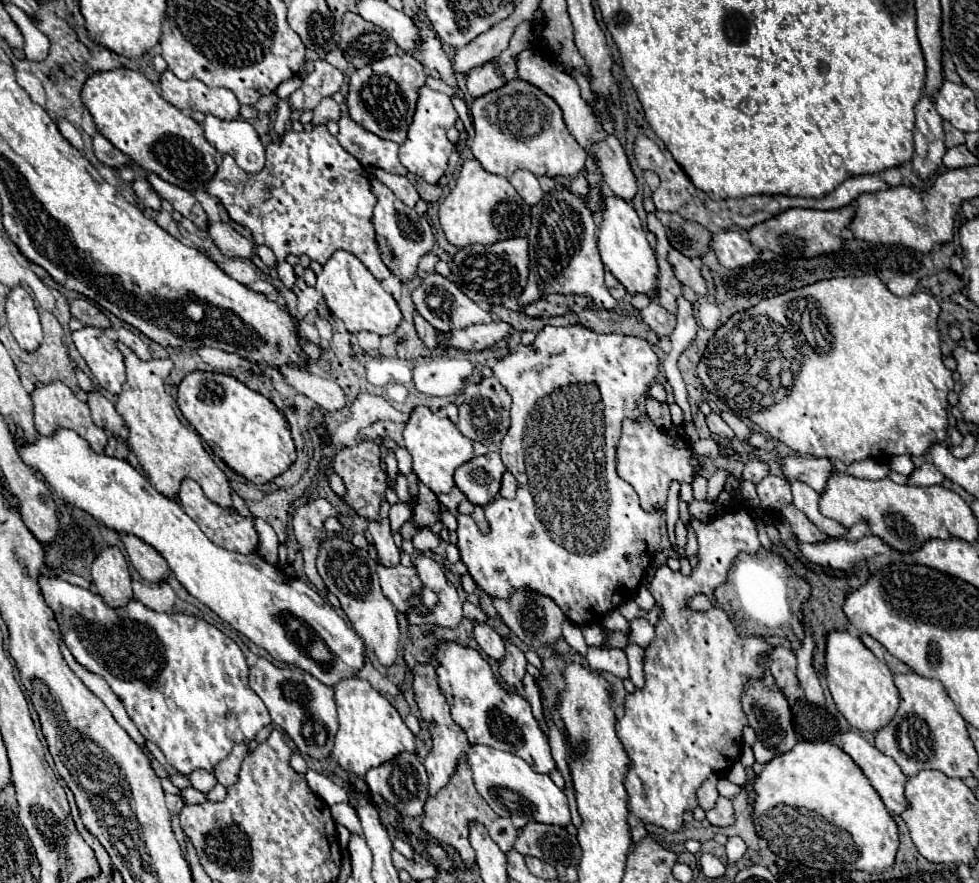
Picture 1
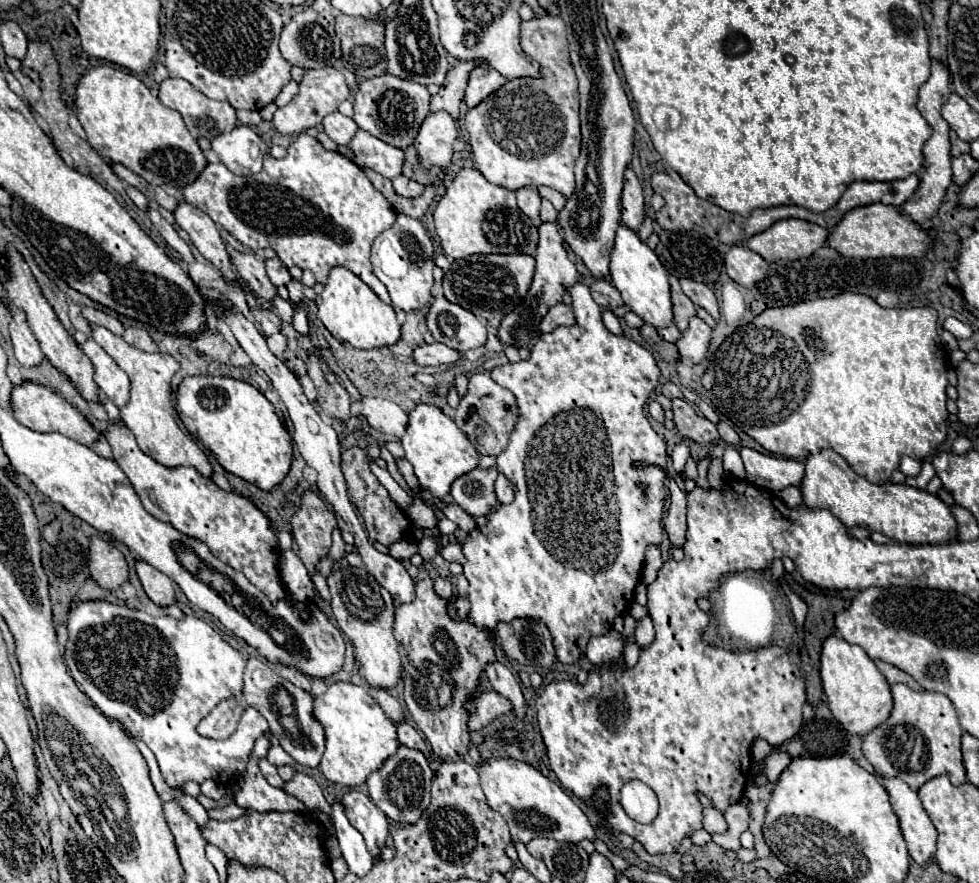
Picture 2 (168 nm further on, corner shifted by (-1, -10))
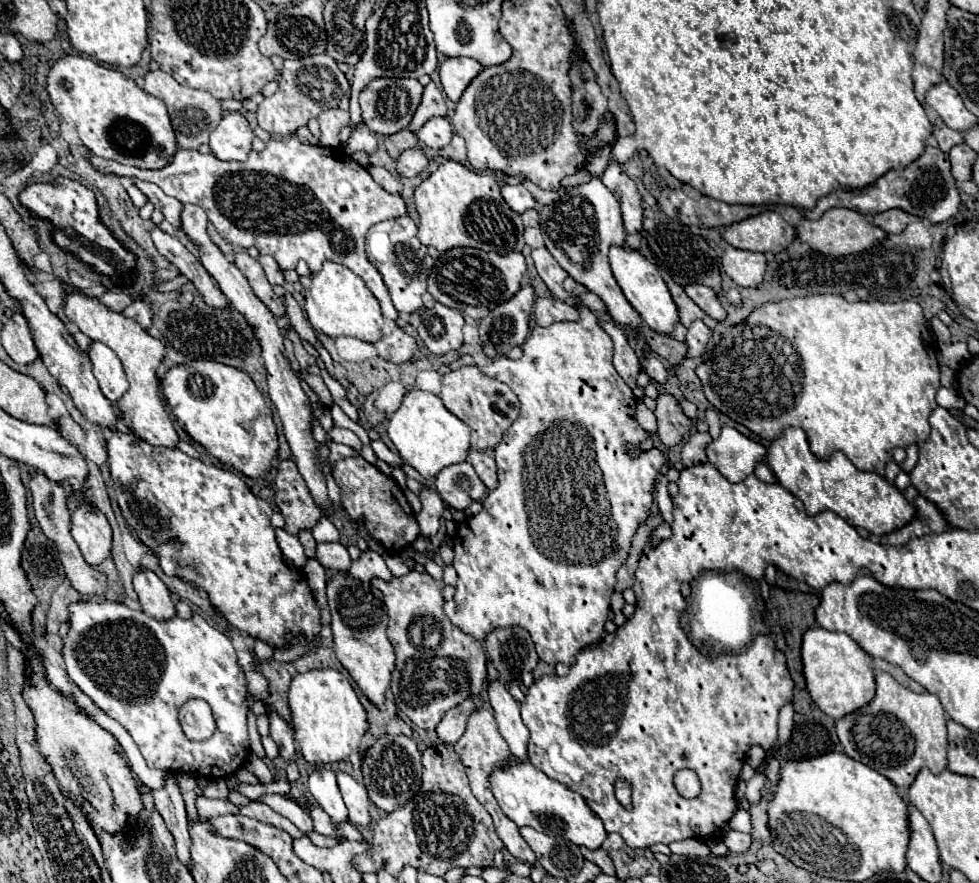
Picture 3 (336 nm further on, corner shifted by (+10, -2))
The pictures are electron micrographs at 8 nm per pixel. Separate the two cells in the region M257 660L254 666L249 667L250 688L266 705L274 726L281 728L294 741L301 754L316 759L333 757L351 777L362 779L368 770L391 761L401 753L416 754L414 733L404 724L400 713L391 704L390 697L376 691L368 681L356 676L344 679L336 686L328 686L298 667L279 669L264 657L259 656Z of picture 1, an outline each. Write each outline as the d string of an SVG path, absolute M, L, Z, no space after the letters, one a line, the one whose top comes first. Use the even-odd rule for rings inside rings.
M264 657L249 667L250 688L266 705L275 727L281 728L303 755L316 759L332 758L336 734L339 731L339 718L333 686L321 683L310 673L295 666L285 669L275 667Z
M357 676L337 683L333 686L333 693L339 731L336 734L332 757L351 777L363 779L368 770L391 761L401 753L416 754L416 737L391 704L390 697L382 695L368 681Z

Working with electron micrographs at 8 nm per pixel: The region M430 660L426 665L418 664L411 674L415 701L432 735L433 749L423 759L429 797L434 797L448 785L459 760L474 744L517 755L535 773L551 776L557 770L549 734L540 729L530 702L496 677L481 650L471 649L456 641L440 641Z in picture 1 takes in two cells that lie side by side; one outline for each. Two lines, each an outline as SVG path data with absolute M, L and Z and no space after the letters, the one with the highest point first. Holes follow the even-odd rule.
M440 641L430 660L435 664L439 691L450 707L452 720L464 731L471 745L482 744L517 755L535 773L551 776L557 770L549 734L540 729L530 702L496 677L481 650L471 649L456 641Z
M428 662L426 665L418 664L411 675L415 701L420 709L422 720L425 721L432 735L433 749L426 759L423 759L423 765L428 777L428 795L434 797L440 789L448 785L459 760L465 756L465 751L471 747L471 743L464 731L452 720L450 707L439 691L435 664L433 662Z

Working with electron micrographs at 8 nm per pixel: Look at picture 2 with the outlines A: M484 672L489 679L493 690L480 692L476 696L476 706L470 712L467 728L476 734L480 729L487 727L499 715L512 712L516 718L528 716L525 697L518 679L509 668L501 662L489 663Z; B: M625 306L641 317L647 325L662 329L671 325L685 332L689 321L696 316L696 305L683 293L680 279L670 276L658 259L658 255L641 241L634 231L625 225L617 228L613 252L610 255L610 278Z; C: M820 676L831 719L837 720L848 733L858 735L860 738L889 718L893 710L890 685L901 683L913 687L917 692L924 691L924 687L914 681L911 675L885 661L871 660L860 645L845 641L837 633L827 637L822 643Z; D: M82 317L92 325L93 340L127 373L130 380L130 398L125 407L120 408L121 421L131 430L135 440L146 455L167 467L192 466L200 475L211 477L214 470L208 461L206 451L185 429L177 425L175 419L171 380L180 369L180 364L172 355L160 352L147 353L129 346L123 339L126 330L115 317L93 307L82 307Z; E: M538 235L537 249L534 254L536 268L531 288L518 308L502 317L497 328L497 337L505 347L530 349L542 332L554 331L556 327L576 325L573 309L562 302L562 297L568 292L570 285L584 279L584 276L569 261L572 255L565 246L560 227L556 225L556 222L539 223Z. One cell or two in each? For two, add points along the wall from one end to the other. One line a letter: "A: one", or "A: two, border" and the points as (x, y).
A: two, border (493, 690), (499, 692), (510, 703), (511, 711)
B: two, border (669, 275), (667, 280), (670, 288), (674, 324)
C: two, border (874, 660), (876, 668), (890, 684)
D: two, border (92, 326), (105, 326), (114, 334), (122, 336)
E: two, border (561, 302), (556, 302), (546, 311), (538, 324), (541, 332)

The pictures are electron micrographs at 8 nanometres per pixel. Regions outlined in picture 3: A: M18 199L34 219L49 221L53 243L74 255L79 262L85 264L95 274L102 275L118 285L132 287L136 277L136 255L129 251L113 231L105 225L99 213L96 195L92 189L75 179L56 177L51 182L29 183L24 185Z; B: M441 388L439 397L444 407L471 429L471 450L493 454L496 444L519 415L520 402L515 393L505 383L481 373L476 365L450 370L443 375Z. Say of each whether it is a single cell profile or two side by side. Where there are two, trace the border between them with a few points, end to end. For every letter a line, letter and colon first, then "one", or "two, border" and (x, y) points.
A: one
B: one

